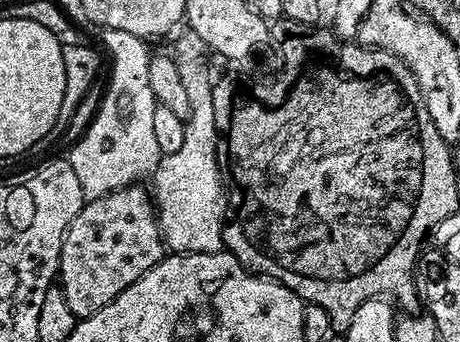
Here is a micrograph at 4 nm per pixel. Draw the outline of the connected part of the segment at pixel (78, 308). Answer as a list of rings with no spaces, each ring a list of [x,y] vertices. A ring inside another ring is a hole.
[[[140,183],[127,185],[113,193],[85,200],[78,215],[74,215],[62,239],[58,288],[66,299],[66,307],[74,311],[77,319],[94,315],[94,311],[102,311],[102,307],[106,307],[115,297],[122,295],[122,291],[126,291],[130,283],[142,279],[142,275],[146,275],[150,267],[164,260],[166,246],[164,238],[161,237],[157,210],[149,190],[144,190],[144,187]]]

